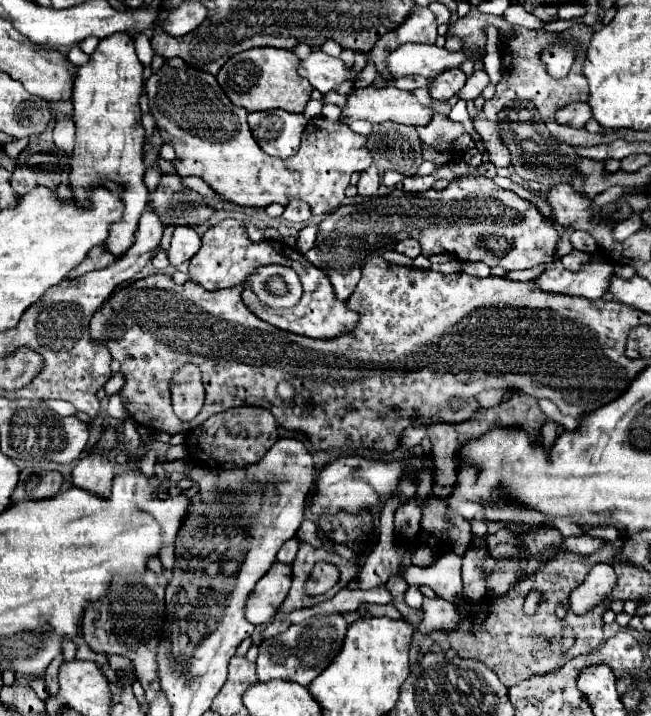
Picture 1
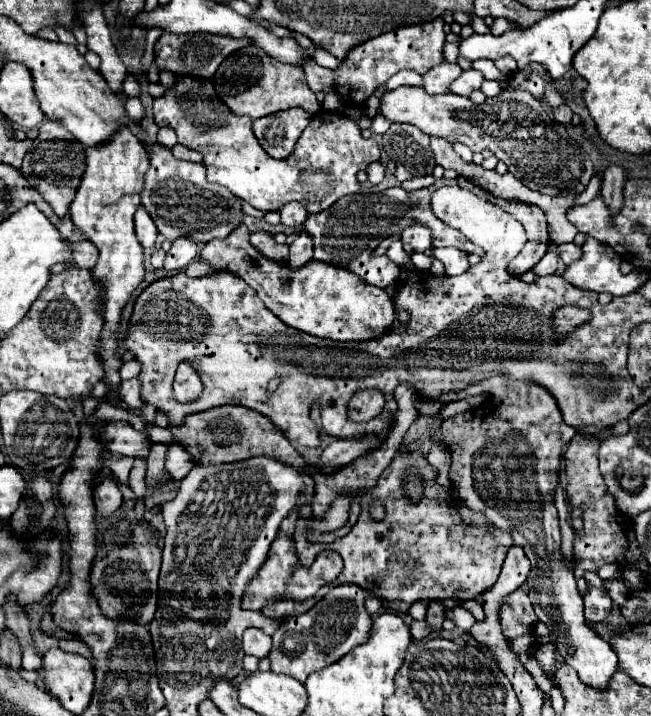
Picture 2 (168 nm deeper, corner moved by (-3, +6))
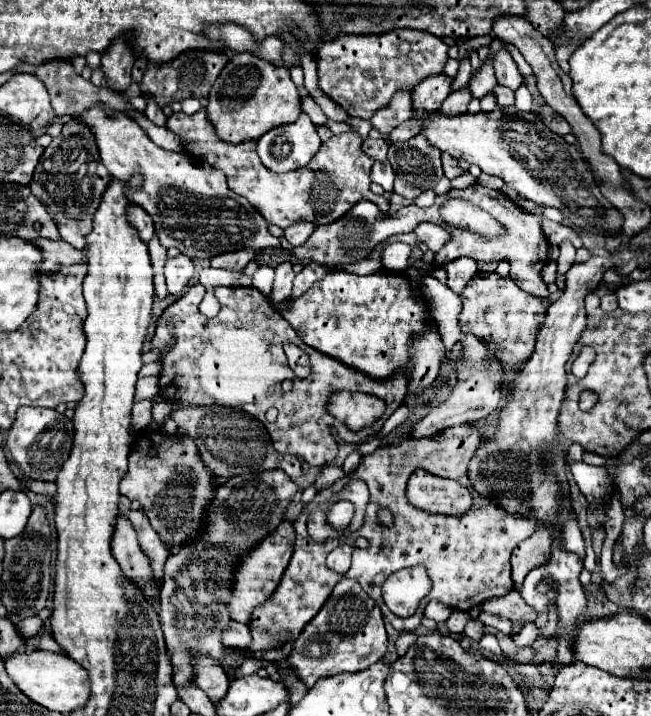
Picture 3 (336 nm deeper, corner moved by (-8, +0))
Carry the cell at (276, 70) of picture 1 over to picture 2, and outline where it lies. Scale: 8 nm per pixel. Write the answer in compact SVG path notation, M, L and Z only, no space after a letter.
M249 45L233 55L229 55L217 69L213 77L217 95L227 103L227 107L235 115L249 115L251 119L265 117L275 111L283 111L289 107L301 107L309 113L321 111L321 103L317 103L315 93L309 89L305 71L299 65L287 65L273 57L269 57L263 49Z

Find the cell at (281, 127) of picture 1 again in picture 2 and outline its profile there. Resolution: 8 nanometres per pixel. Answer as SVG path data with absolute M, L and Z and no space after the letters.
M303 109L277 111L277 115L265 115L253 121L253 133L259 145L275 159L291 155L299 135L311 123L311 115Z

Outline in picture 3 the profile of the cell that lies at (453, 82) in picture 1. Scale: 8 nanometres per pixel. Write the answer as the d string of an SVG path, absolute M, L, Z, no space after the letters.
M434 75L426 77L426 81L418 83L412 89L412 111L414 117L422 119L426 113L434 113L440 109L442 101L450 95L452 79L446 75Z

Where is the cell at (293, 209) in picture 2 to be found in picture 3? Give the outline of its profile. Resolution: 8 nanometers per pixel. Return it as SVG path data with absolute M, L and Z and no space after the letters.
M302 221L302 223L296 223L296 225L288 227L288 229L284 229L284 239L286 239L292 247L298 247L298 245L304 245L304 243L308 241L308 237L310 237L310 233L312 233L314 229L316 229L314 225Z

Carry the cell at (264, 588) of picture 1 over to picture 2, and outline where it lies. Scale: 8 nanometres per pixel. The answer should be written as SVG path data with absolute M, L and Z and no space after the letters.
M279 533L279 537L275 539L275 543L269 549L269 557L265 561L265 565L261 567L261 571L253 577L253 581L249 583L243 603L243 609L251 609L251 611L261 611L265 605L277 601L277 599L297 599L297 601L305 601L309 597L313 597L323 585L333 583L343 567L343 559L337 557L335 551L321 551L321 555L317 555L311 567L303 567L295 555L295 545L289 537L285 537L283 533Z

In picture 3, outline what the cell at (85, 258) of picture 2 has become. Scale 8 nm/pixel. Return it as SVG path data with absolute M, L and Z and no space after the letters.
M34 239L34 245L38 245L38 249L42 249L42 263L51 261L58 263L60 267L74 265L74 263L86 263L86 253L74 253L78 249L72 249L70 253L70 245L64 241L50 241L50 239Z

